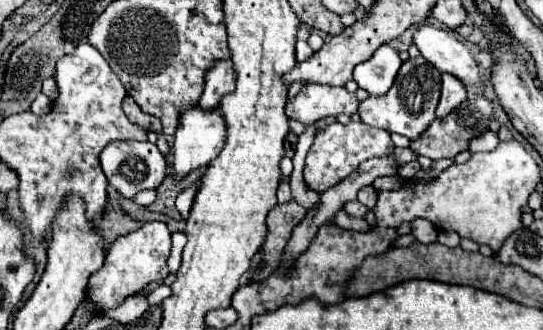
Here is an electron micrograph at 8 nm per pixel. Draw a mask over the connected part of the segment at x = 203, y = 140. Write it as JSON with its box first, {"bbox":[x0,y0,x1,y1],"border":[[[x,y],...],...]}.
{"bbox":[172,106,226,178],"border":[[[196,106],[196,108],[188,108],[186,112],[182,112],[174,146],[172,146],[174,178],[184,178],[188,172],[208,166],[220,154],[220,148],[224,148],[224,144],[226,144],[226,122],[224,122],[220,108],[202,112],[202,108]]]}

